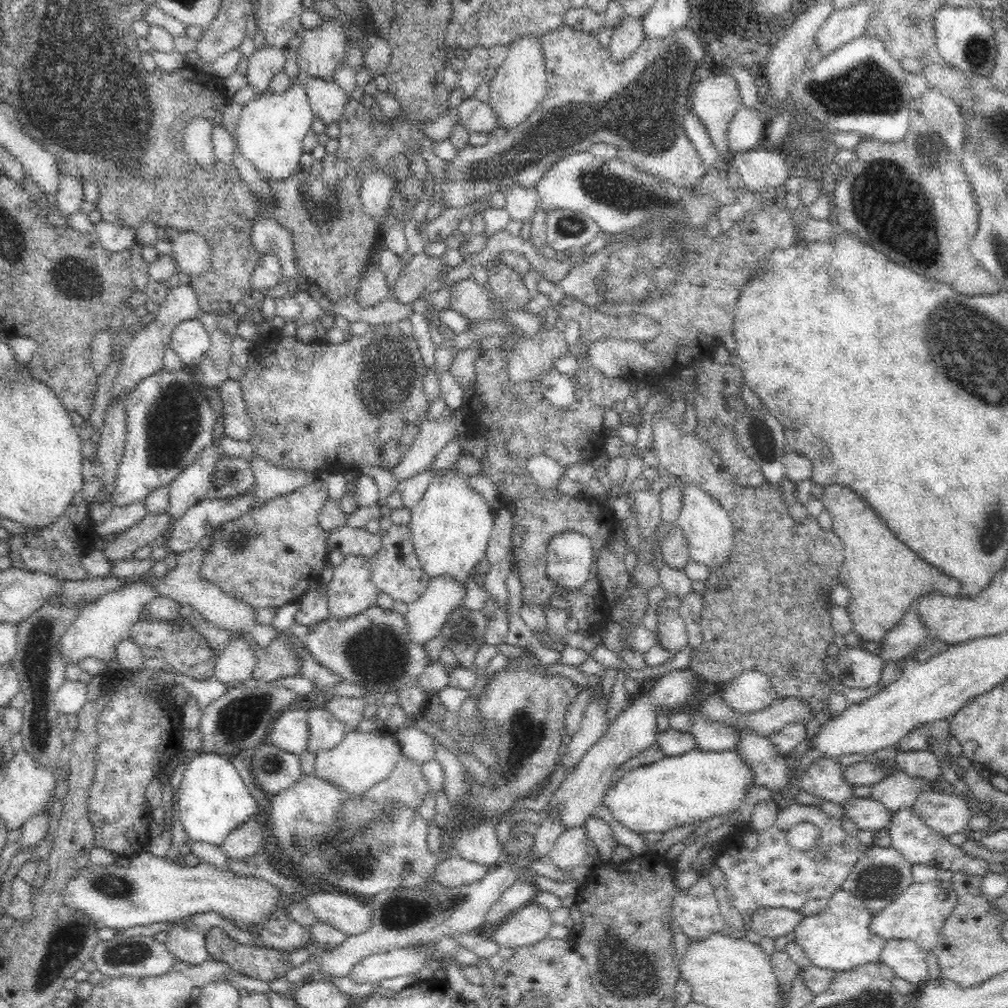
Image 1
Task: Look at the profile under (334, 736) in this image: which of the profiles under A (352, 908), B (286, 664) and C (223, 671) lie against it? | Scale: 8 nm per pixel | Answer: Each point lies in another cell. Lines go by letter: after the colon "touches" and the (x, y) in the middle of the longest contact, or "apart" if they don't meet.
A: apart
B: apart
C: apart

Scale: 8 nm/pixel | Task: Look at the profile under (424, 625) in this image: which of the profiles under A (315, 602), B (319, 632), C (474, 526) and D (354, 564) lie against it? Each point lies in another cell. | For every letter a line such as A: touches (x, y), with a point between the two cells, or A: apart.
A: apart
B: touches (407, 634)
C: touches (450, 579)
D: apart

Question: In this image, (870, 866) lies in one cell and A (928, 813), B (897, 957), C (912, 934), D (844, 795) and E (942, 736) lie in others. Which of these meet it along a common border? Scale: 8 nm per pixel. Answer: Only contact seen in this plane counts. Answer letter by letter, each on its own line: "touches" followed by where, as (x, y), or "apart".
A: apart
B: apart
C: touches (893, 899)
D: apart
E: apart

